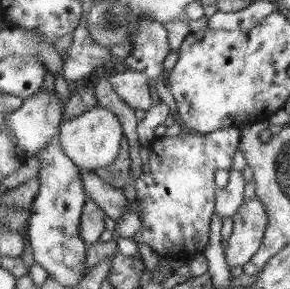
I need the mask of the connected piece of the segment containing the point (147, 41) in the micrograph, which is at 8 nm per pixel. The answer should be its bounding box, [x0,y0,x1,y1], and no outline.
[121,17,170,80]

